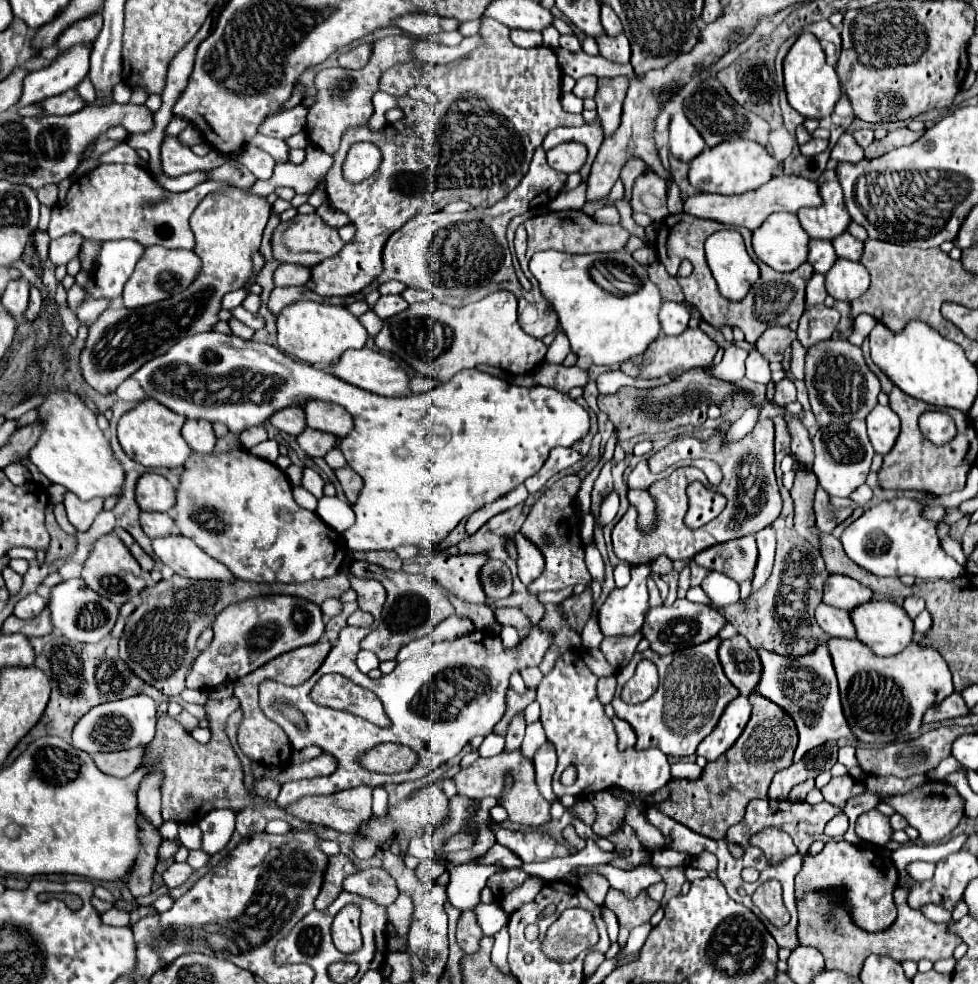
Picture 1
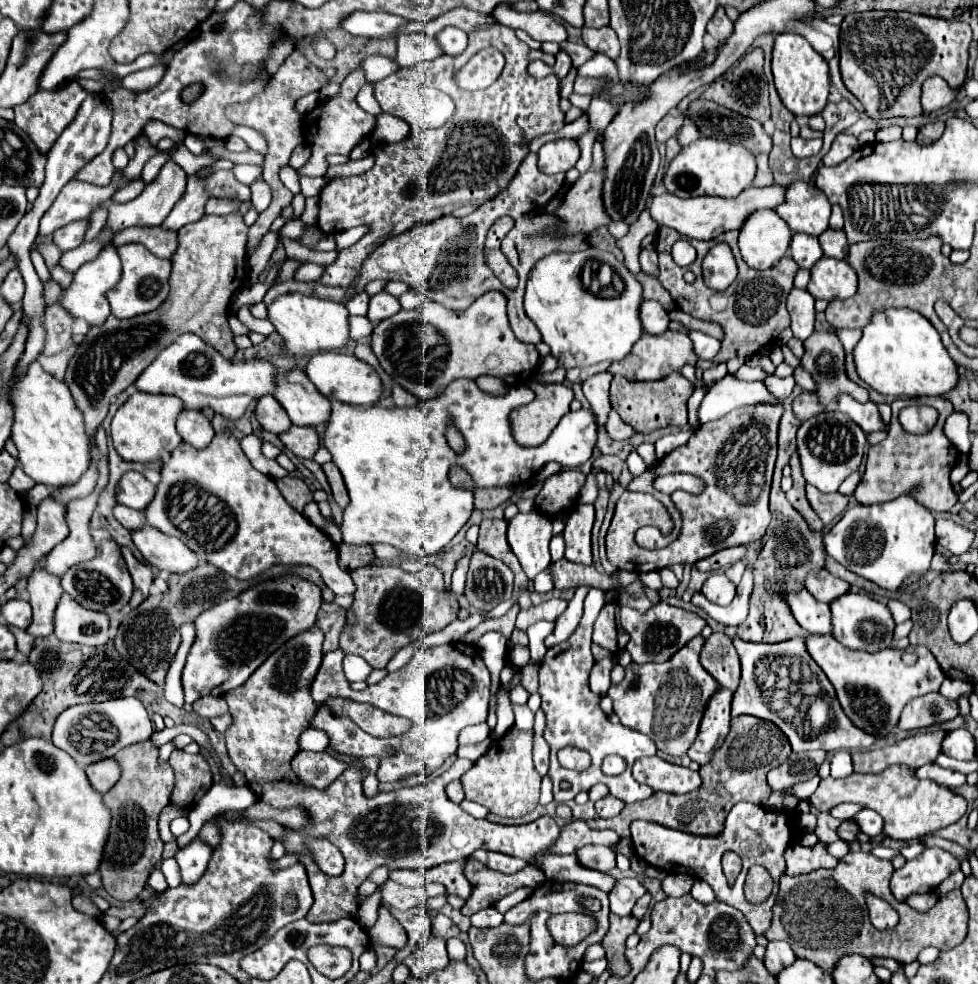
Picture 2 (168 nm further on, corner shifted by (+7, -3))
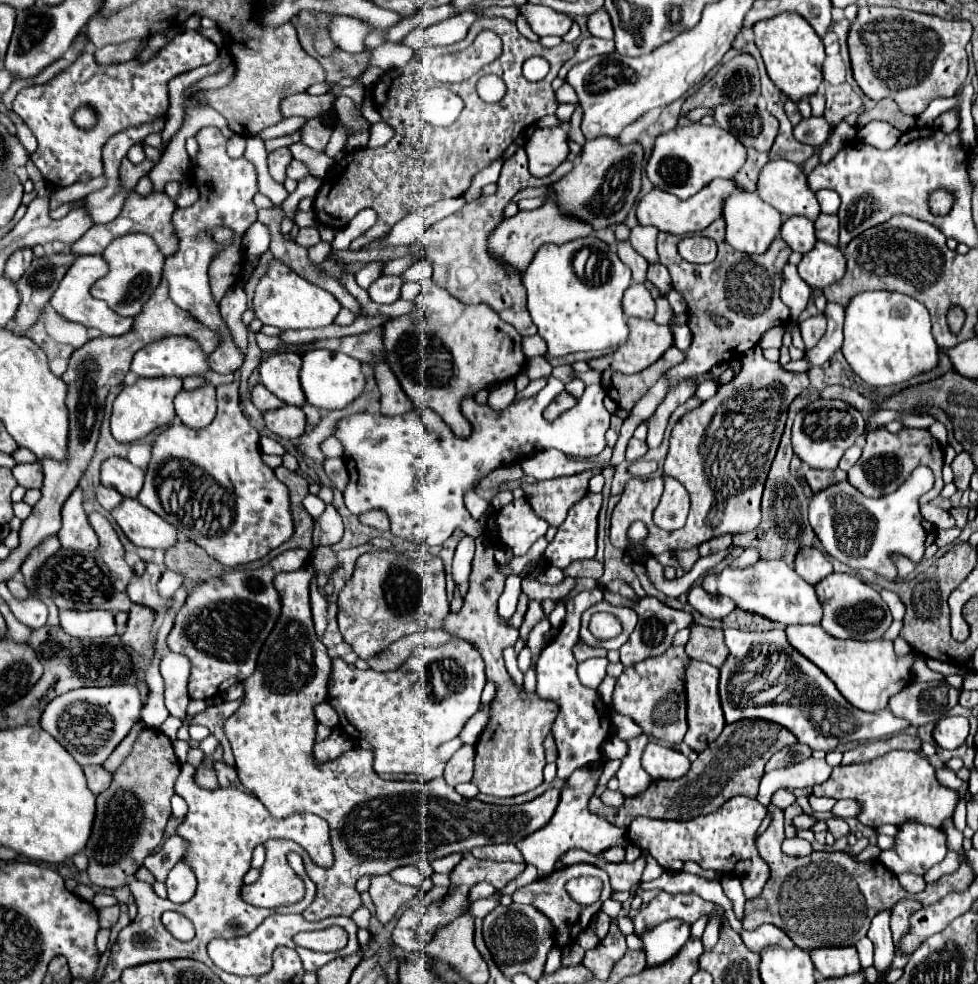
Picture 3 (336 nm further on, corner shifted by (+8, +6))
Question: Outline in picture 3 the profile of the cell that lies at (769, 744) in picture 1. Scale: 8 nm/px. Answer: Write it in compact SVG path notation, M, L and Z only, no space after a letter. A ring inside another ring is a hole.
M743 719L731 725L725 725L723 733L707 745L705 751L699 753L699 757L691 763L691 769L681 779L655 779L647 791L625 797L623 805L609 807L599 797L591 797L589 811L599 815L601 819L609 821L615 827L629 827L629 823L635 817L653 817L653 819L675 819L675 821L687 821L695 819L699 815L713 813L717 807L721 807L727 799L735 795L747 795L757 797L759 781L763 775L763 767L769 761L769 757L795 743L795 735L771 721L763 719Z

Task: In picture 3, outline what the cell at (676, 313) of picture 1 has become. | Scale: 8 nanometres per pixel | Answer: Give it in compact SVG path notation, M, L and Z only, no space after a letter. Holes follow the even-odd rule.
M633 283L625 291L621 307L627 317L653 319L653 315L655 315L655 301L653 301L651 293L645 289L645 285L637 285L637 283Z

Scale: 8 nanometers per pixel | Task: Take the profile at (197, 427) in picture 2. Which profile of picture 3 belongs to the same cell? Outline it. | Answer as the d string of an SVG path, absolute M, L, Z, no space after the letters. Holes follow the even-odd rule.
M205 383L193 391L181 391L175 397L175 411L181 423L193 429L207 427L215 417L215 387L211 383Z

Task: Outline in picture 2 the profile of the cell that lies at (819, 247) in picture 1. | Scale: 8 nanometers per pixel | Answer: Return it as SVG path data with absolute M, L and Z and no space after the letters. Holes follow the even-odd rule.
M794 234L790 252L792 252L792 258L796 260L796 264L806 270L810 270L822 258L822 248L818 244L818 238L812 238L812 236Z

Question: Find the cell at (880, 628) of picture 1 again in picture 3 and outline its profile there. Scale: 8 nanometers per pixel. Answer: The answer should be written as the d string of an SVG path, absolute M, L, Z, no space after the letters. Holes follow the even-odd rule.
M831 573L827 579L821 579L813 585L815 593L819 597L819 603L823 607L823 619L821 627L839 639L859 639L859 641L871 641L881 639L883 633L889 629L893 617L889 613L889 607L881 599L881 595L867 583L863 583L855 575L847 573Z

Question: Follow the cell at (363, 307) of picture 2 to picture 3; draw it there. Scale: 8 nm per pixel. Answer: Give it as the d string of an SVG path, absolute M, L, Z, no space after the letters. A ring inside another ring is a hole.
M375 261L375 263L369 263L369 267L363 267L361 271L357 271L357 273L355 273L357 283L359 283L363 289L367 289L367 287L383 273L383 265L385 265L385 263Z

